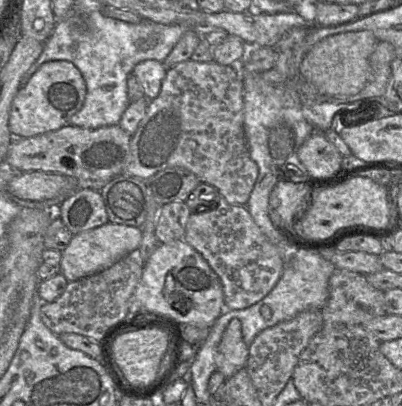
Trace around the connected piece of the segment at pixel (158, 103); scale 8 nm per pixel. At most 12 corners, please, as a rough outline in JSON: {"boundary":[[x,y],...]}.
{"boundary":[[241,58],[168,69],[123,173],[194,173],[246,206]]}

